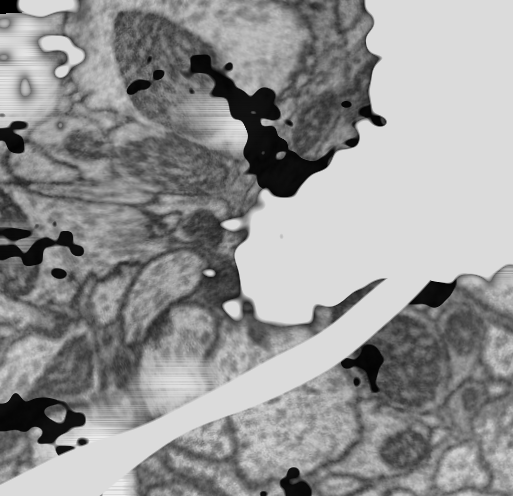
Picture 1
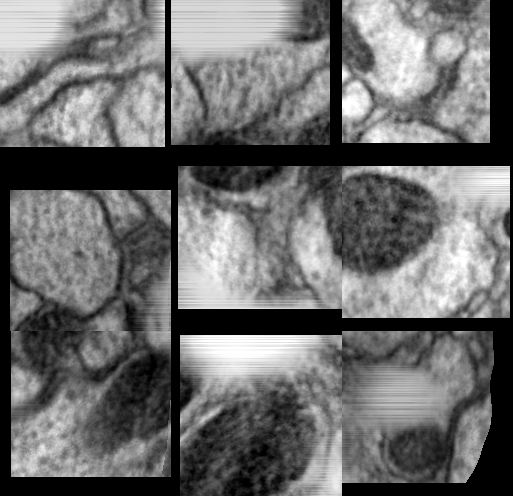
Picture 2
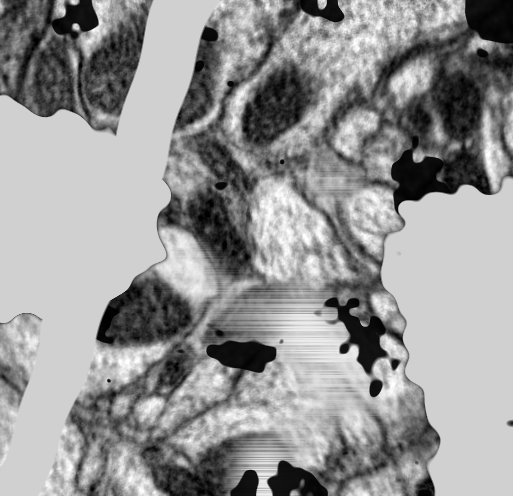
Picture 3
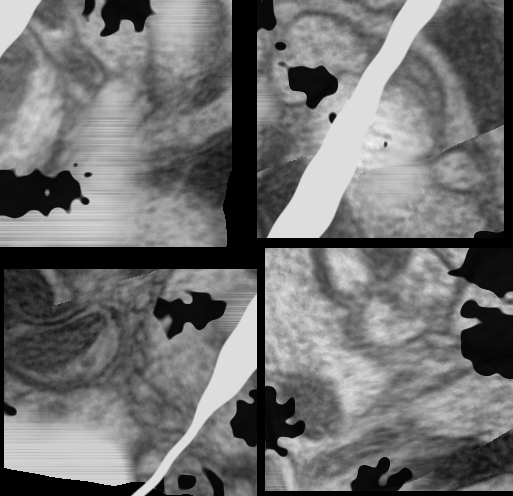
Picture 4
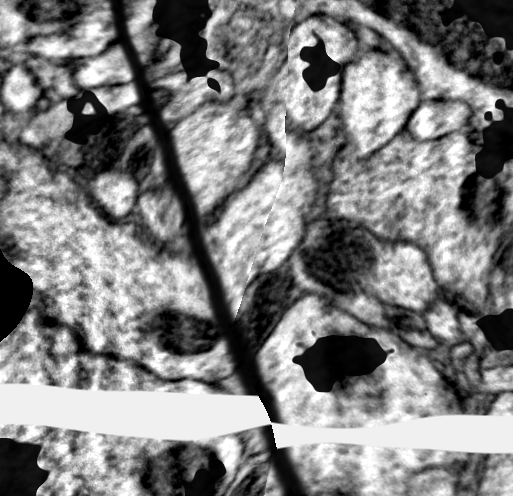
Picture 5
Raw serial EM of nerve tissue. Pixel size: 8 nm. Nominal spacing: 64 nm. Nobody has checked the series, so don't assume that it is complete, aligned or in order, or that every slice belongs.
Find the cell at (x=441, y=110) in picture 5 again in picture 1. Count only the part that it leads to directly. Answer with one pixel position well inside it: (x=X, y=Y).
(x=108, y=296)

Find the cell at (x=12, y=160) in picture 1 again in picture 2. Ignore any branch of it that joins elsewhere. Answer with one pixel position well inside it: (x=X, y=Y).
(x=302, y=105)

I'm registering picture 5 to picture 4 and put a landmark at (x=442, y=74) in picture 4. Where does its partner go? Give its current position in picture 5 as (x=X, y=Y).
(x=389, y=35)

